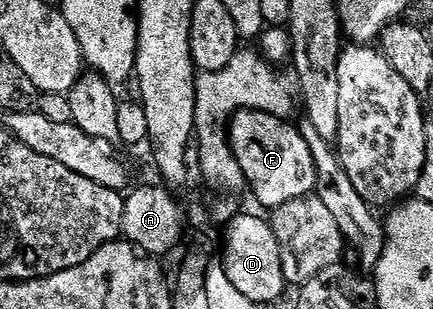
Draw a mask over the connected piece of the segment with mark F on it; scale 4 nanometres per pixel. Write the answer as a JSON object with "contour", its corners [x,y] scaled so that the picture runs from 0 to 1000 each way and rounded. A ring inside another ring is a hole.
{"contour":[[[559,353],[557,362],[538,369],[524,395],[524,453],[566,570],[564,595],[570,612],[575,599],[587,644],[614,683],[640,676],[654,657],[672,657],[672,644],[716,634],[730,605],[730,540],[721,495],[695,437],[693,414],[674,417],[667,398],[665,388],[587,353]]]}

